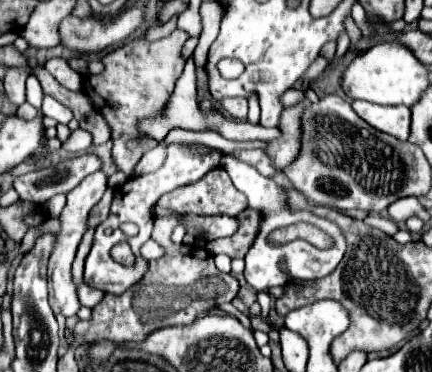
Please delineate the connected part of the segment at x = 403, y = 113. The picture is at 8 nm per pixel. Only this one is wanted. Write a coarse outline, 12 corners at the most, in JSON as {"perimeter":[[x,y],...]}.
{"perimeter":[[366,101],[352,107],[374,129],[408,139],[410,109]]}

